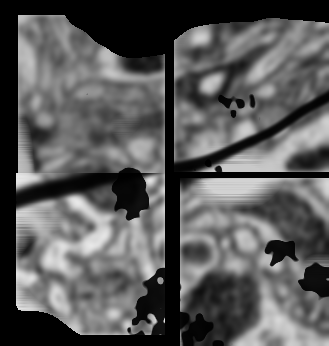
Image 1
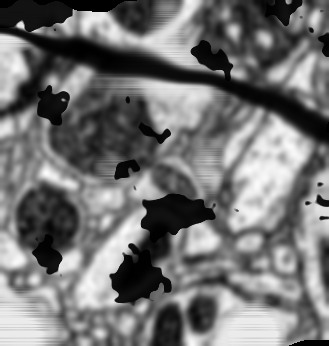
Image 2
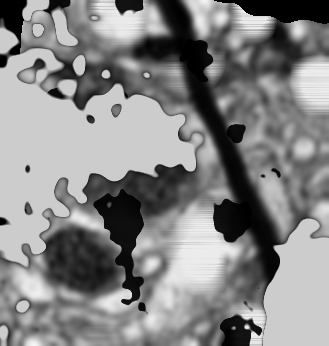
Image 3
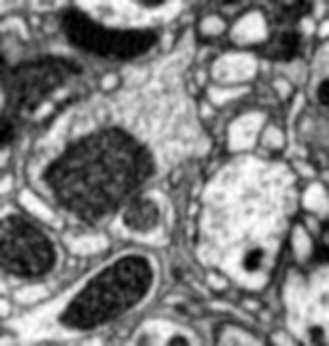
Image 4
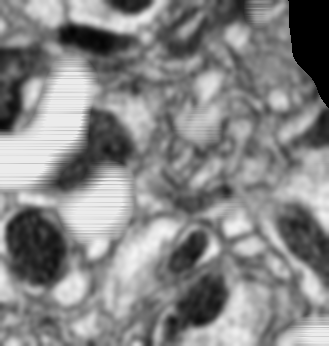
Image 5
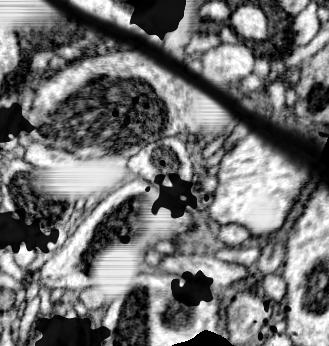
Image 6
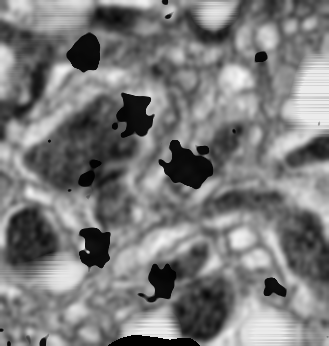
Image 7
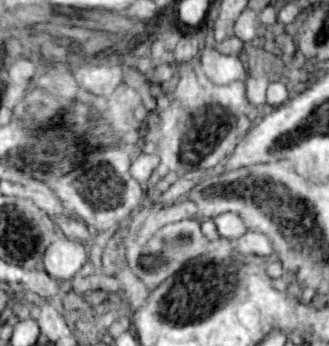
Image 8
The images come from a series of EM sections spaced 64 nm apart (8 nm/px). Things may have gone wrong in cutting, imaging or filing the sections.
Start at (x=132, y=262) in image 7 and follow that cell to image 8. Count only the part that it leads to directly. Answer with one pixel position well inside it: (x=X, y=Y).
(x=183, y=210)

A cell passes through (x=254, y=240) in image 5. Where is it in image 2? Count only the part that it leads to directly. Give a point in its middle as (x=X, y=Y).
(x=248, y=243)

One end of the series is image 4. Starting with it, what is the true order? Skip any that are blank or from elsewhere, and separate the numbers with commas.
4, 6, 2, 3, 5, 7, 8, 1

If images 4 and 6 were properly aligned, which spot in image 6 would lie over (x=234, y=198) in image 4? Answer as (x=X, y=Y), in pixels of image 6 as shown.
(x=261, y=155)

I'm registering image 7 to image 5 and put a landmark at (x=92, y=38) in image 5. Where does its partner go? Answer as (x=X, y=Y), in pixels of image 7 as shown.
(x=118, y=17)

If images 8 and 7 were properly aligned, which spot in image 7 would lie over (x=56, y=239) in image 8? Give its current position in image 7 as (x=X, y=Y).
(x=66, y=255)

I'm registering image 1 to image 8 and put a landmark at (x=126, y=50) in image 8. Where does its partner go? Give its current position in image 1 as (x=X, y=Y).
(x=157, y=123)

